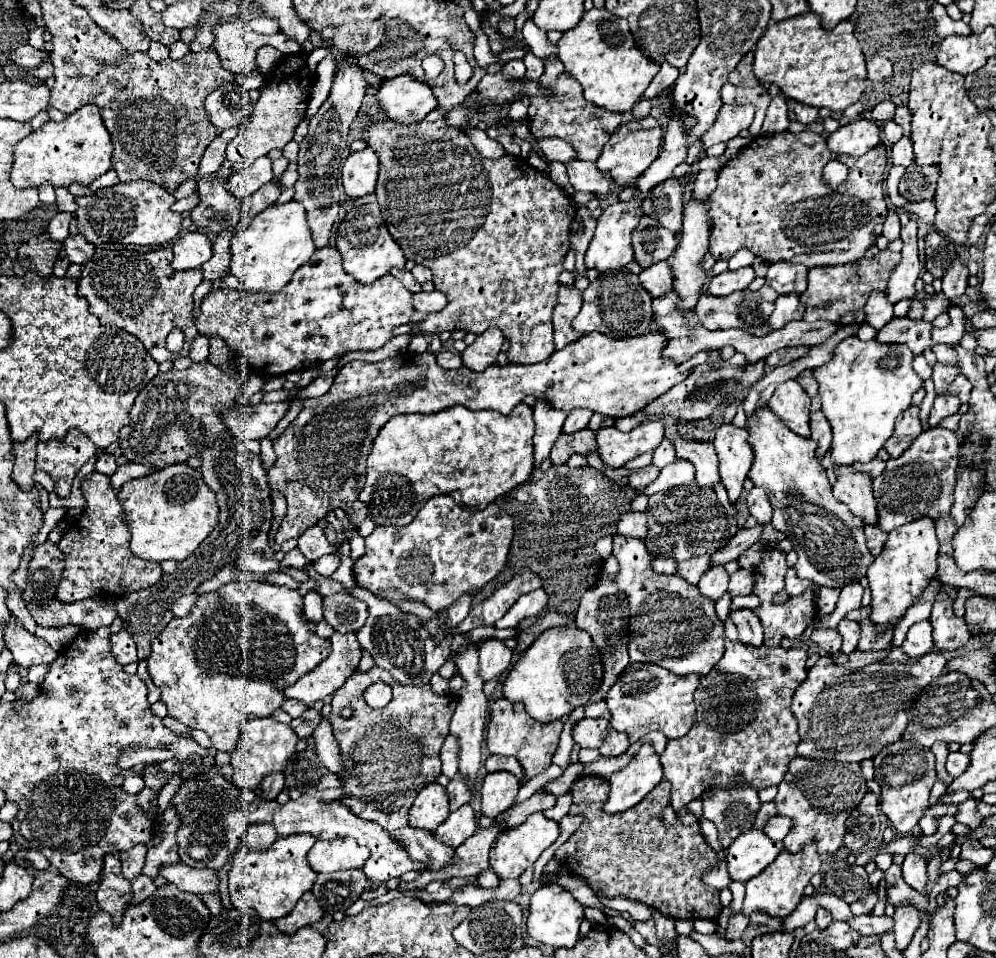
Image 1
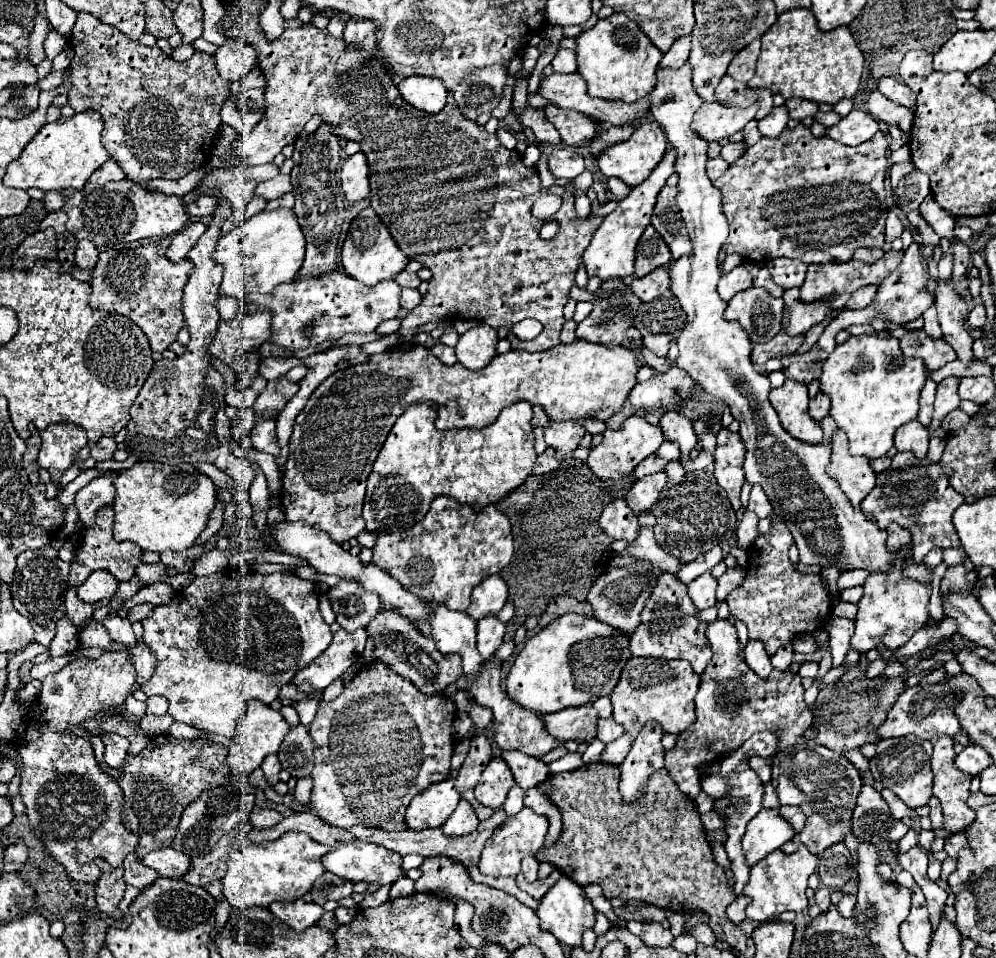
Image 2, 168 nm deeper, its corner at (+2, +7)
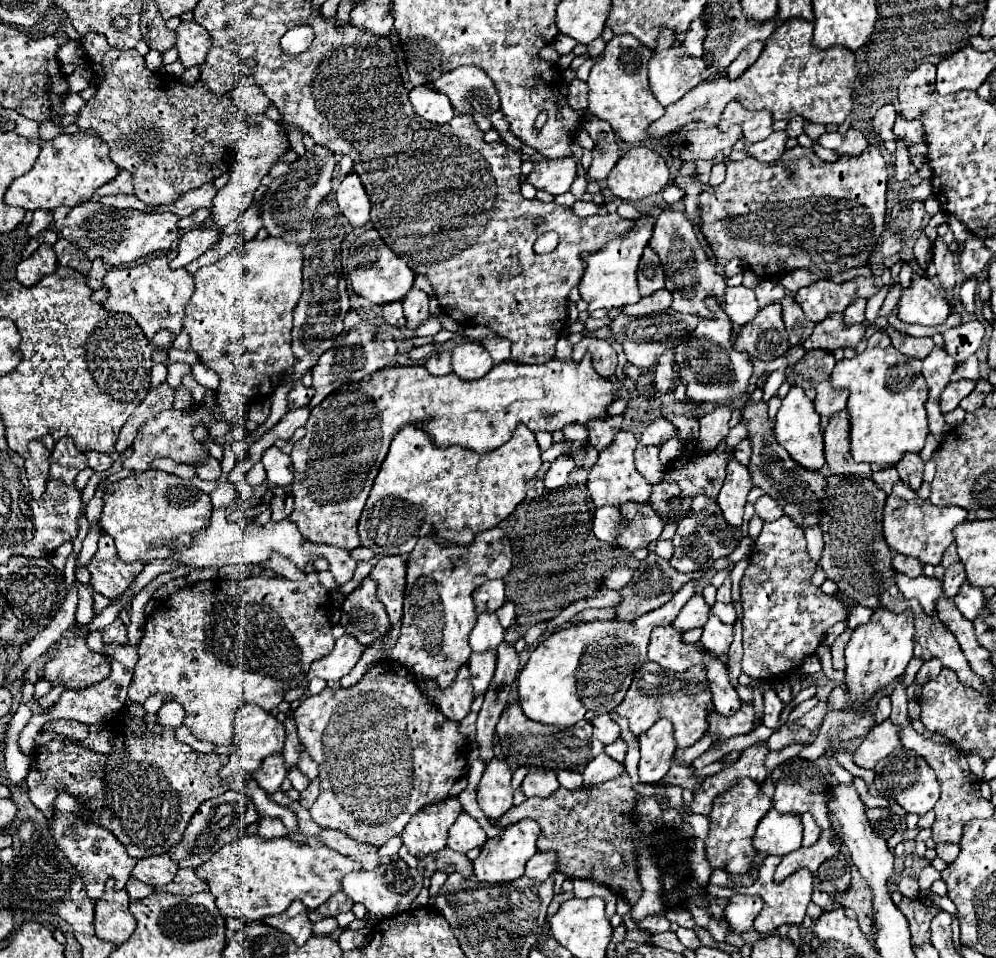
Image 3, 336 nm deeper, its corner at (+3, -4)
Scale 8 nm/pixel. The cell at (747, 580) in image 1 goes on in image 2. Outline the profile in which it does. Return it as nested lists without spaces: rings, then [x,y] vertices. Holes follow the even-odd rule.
[[[728,568],[720,578],[718,578],[718,592],[716,592],[716,598],[718,600],[726,600],[726,596],[738,588],[740,580],[744,580],[744,574],[736,568]]]

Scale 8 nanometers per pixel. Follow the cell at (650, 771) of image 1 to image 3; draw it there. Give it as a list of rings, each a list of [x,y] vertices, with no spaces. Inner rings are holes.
[[[659,719],[649,731],[639,735],[641,759],[639,759],[639,779],[641,783],[657,785],[671,765],[675,751],[673,725],[667,719]]]

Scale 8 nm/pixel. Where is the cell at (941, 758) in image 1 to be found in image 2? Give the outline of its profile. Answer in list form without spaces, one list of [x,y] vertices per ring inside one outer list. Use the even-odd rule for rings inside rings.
[[[937,735],[931,739],[934,746],[932,754],[932,772],[934,772],[934,796],[942,804],[942,814],[944,814],[944,824],[942,828],[948,832],[964,832],[972,820],[974,820],[974,810],[966,806],[966,798],[970,796],[970,782],[972,778],[966,772],[960,772],[954,764],[956,752],[954,752],[954,740],[952,736]]]

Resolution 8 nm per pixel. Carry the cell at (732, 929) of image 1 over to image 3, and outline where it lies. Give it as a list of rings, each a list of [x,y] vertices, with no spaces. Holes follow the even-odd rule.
[[[739,893],[729,899],[729,903],[725,907],[725,921],[729,923],[729,927],[735,933],[749,931],[753,927],[755,917],[761,911],[761,907],[763,907],[763,901],[759,897]]]

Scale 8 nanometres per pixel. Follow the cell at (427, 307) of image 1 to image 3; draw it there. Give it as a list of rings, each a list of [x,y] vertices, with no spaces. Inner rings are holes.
[[[385,303],[383,305],[383,319],[393,327],[405,327],[407,317],[403,315],[403,305],[399,303]]]

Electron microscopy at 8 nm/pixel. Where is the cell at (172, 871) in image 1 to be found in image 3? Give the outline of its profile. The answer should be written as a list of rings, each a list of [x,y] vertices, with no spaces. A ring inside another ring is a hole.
[[[155,855],[151,859],[137,861],[137,865],[133,869],[133,877],[159,889],[159,887],[171,883],[171,879],[175,877],[175,871],[179,871],[179,865],[169,855]]]

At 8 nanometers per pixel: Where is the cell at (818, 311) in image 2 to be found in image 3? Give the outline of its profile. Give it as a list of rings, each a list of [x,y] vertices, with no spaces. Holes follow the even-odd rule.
[[[829,315],[827,319],[819,321],[811,333],[811,337],[805,339],[803,347],[809,349],[825,349],[835,351],[839,347],[855,347],[863,339],[863,325],[847,327],[843,323],[843,315]]]

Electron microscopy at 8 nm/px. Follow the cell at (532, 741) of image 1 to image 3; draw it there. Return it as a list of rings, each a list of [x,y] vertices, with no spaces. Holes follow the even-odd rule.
[[[487,651],[487,653],[471,653],[469,657],[469,671],[471,671],[471,683],[475,697],[485,695],[487,685],[491,683],[491,677],[495,675],[495,665],[497,665],[497,653]]]

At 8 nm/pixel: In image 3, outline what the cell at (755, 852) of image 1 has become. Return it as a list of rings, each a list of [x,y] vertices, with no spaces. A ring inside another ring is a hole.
[[[769,809],[757,825],[753,847],[757,853],[783,857],[801,847],[801,831],[799,815],[781,815],[775,809]]]

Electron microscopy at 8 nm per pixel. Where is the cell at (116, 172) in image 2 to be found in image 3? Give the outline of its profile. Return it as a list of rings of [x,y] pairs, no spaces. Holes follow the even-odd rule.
[[[119,169],[117,179],[111,179],[111,183],[105,183],[99,191],[95,191],[95,195],[97,195],[97,197],[113,195],[113,193],[133,193],[131,175],[129,175],[129,173],[125,173],[123,169]]]

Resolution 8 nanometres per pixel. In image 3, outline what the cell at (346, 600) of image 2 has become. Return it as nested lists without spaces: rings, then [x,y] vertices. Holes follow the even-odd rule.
[[[365,577],[341,605],[339,625],[343,625],[345,633],[353,635],[361,645],[369,645],[389,629],[389,617],[383,603],[377,601],[375,591],[375,581]]]

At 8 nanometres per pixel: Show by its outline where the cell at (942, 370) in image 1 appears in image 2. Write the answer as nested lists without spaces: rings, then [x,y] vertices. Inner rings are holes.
[[[924,330],[900,338],[900,350],[904,352],[904,356],[922,358],[926,368],[930,370],[938,370],[956,360],[956,352],[944,338],[930,338]]]

